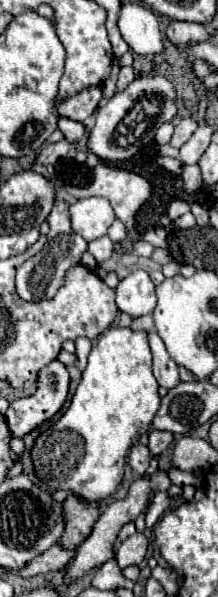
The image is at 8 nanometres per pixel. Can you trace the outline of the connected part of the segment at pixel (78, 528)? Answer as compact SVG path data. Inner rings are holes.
M68 495L62 507L64 507L64 535L60 537L58 545L74 549L90 535L92 525L100 515L100 509L98 503L86 503L74 495Z

